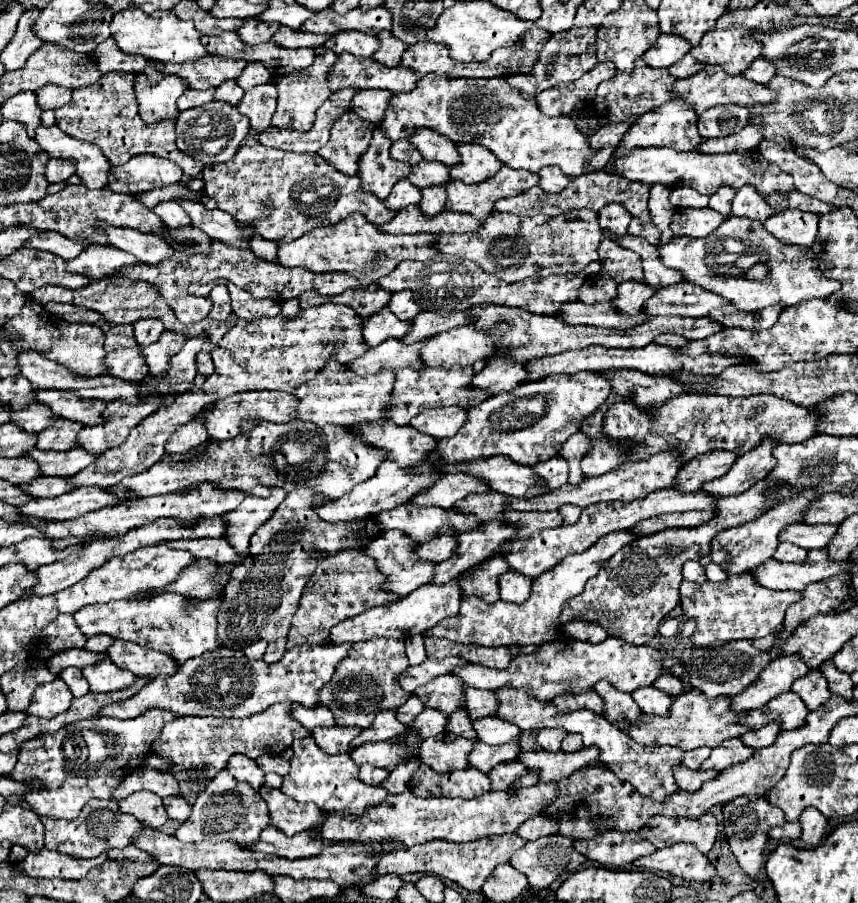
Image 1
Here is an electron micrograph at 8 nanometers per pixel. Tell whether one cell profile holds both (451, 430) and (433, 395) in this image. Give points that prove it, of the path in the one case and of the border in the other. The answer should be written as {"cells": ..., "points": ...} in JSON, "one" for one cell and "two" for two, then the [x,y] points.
{"cells":"two","points":[[410,425],[410,421],[420,413],[425,412],[426,409],[449,407],[452,405],[459,405],[468,409]]}

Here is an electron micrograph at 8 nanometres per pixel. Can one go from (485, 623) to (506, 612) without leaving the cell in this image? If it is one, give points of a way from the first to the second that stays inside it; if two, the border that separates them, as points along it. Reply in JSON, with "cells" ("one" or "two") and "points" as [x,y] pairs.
{"cells":"one","points":[[495,614]]}

